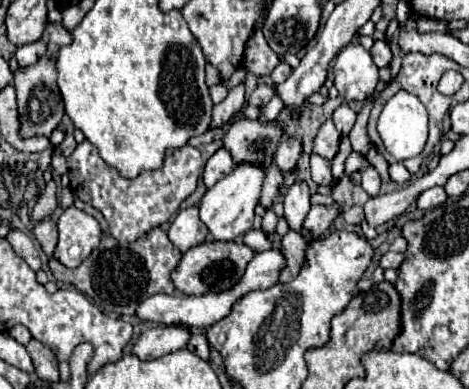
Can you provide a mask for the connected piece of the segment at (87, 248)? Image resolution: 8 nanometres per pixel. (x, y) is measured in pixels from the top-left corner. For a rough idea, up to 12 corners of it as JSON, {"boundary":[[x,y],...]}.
{"boundary":[[75,206],[59,216],[53,258],[77,268],[99,244],[99,222]]}

